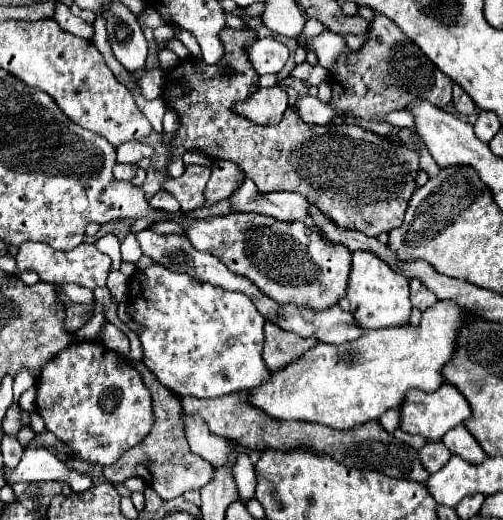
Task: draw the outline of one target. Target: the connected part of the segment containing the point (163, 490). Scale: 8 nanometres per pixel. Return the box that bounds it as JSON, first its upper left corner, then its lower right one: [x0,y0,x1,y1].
[105,362,213,500]

